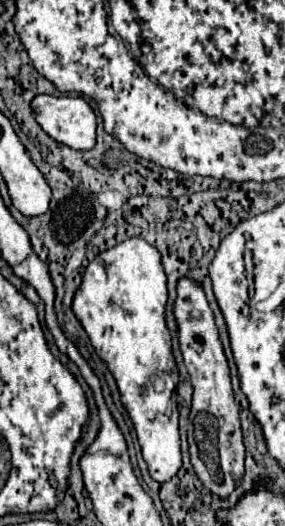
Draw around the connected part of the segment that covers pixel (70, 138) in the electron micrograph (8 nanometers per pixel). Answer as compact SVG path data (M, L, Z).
M36 95L32 99L32 115L38 125L58 143L72 149L92 149L96 145L96 115L82 97Z

